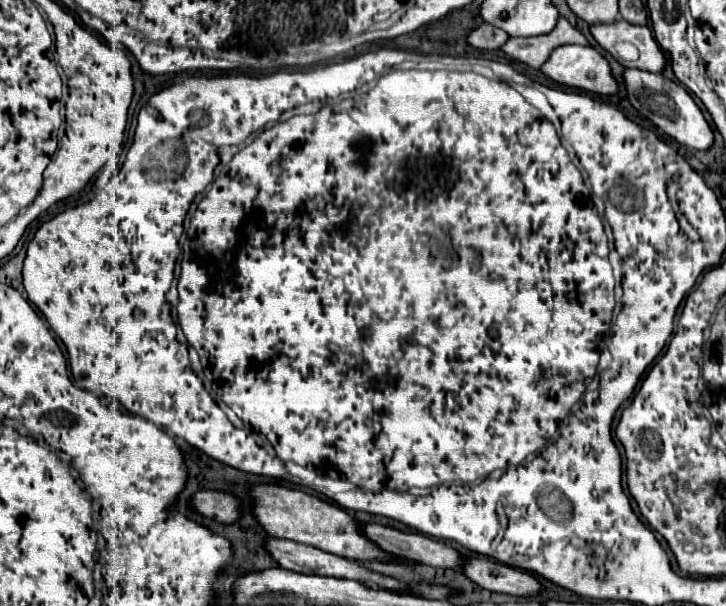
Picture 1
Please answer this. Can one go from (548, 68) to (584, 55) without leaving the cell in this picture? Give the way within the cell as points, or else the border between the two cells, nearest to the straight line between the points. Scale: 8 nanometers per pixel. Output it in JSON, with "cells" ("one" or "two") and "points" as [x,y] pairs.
{"cells":"one","points":[[572,70]]}

